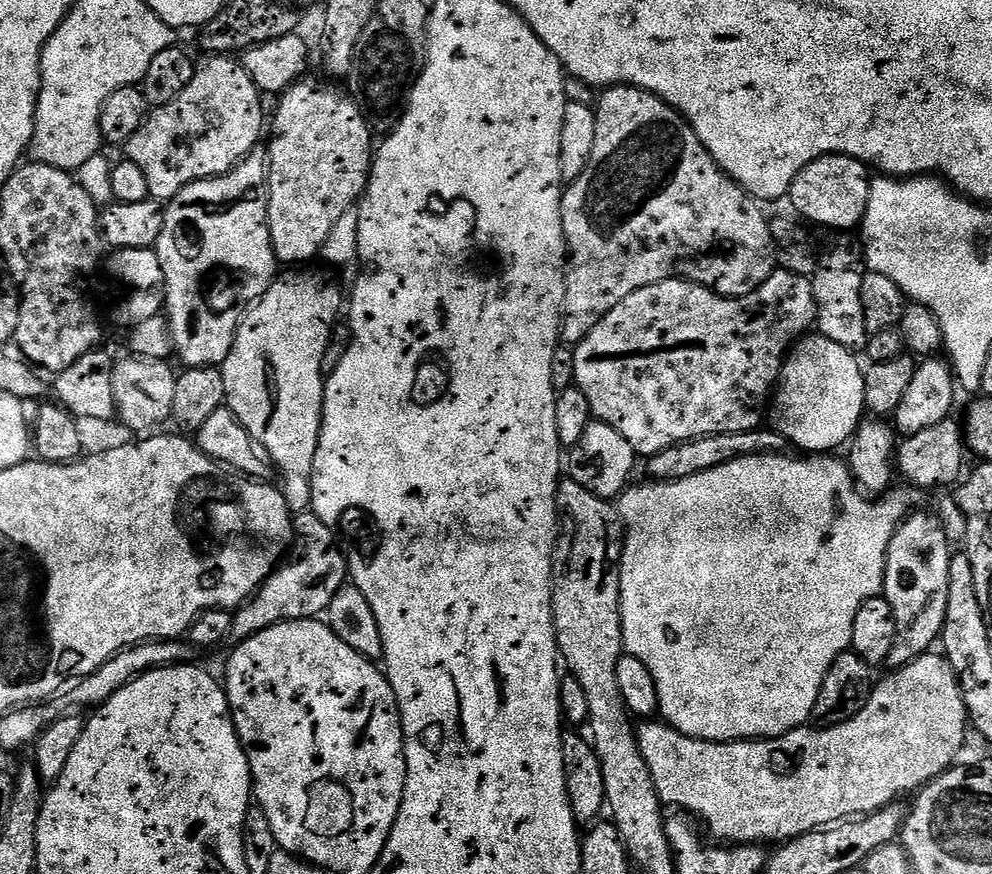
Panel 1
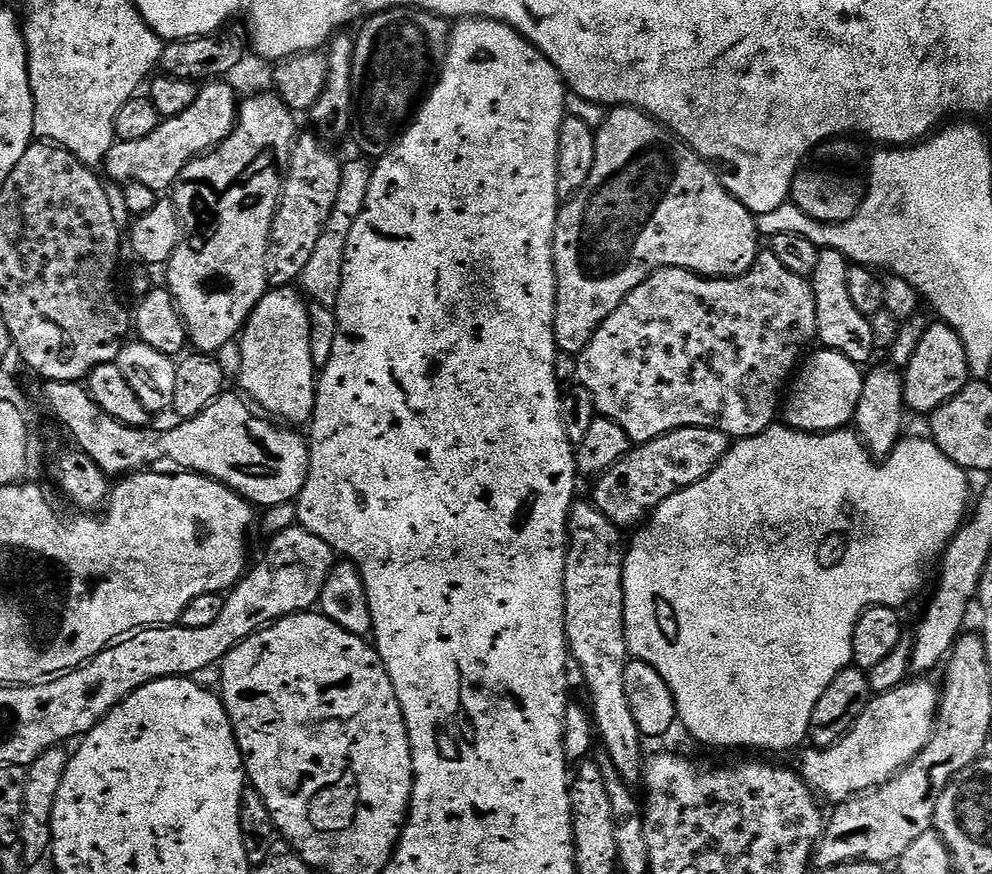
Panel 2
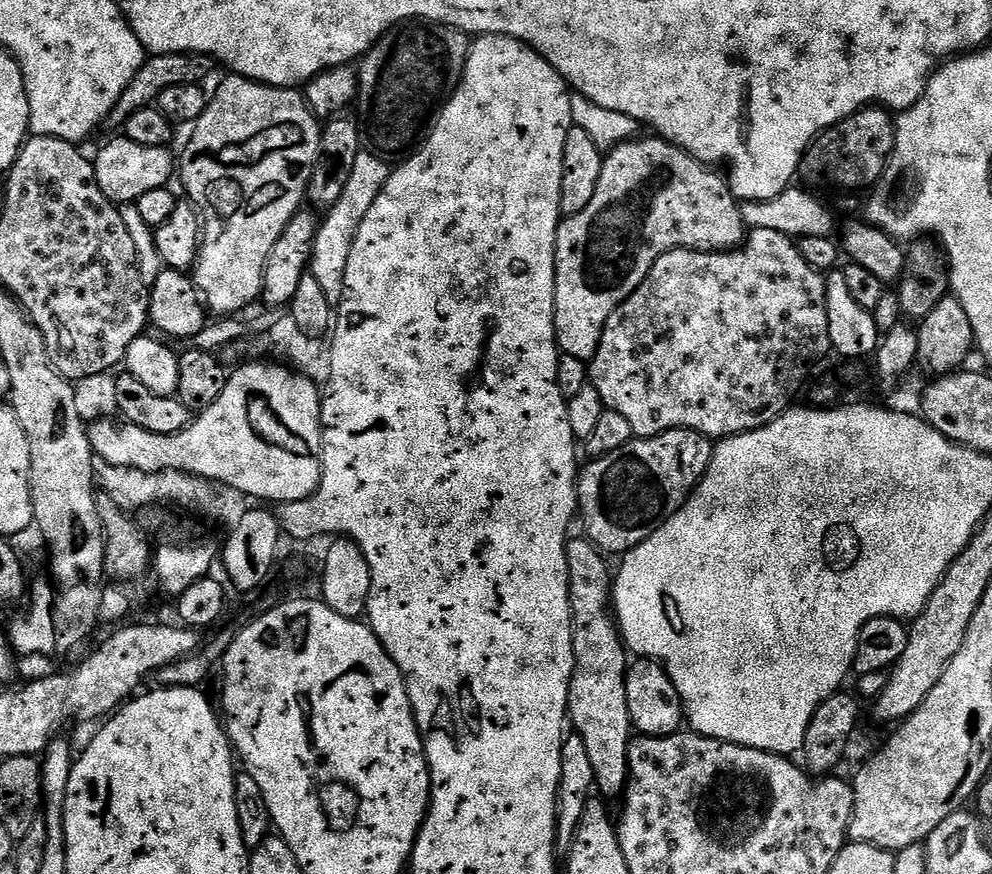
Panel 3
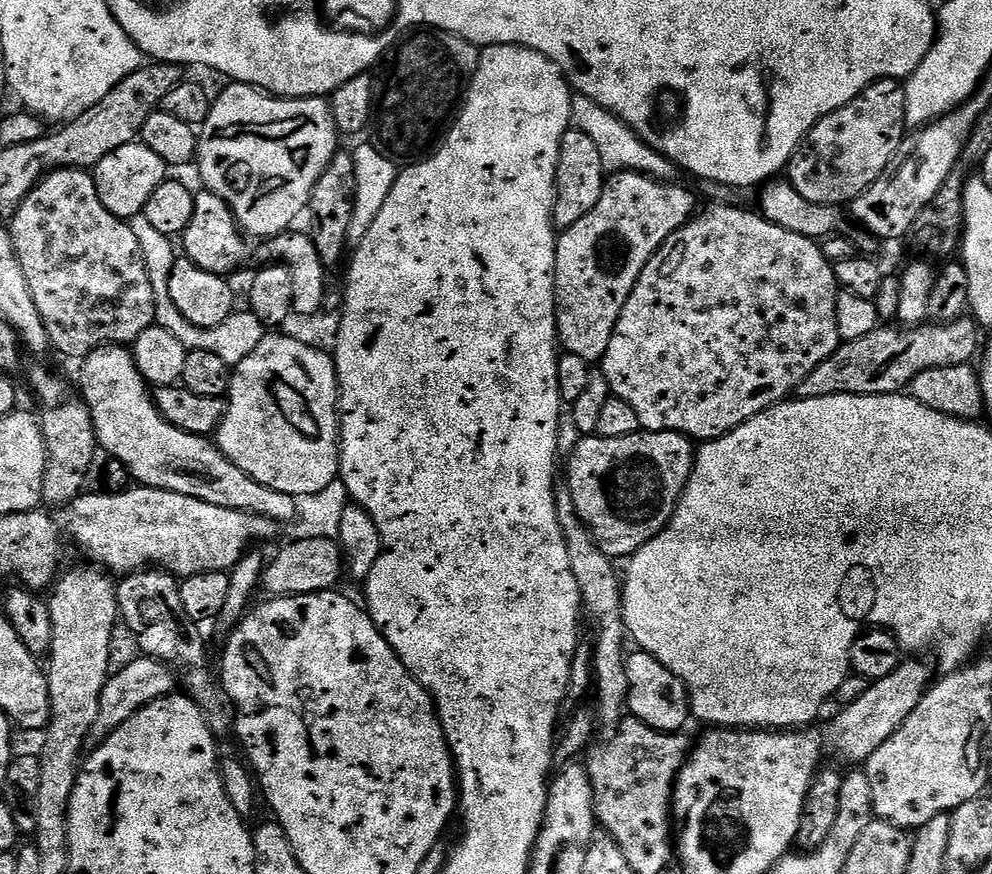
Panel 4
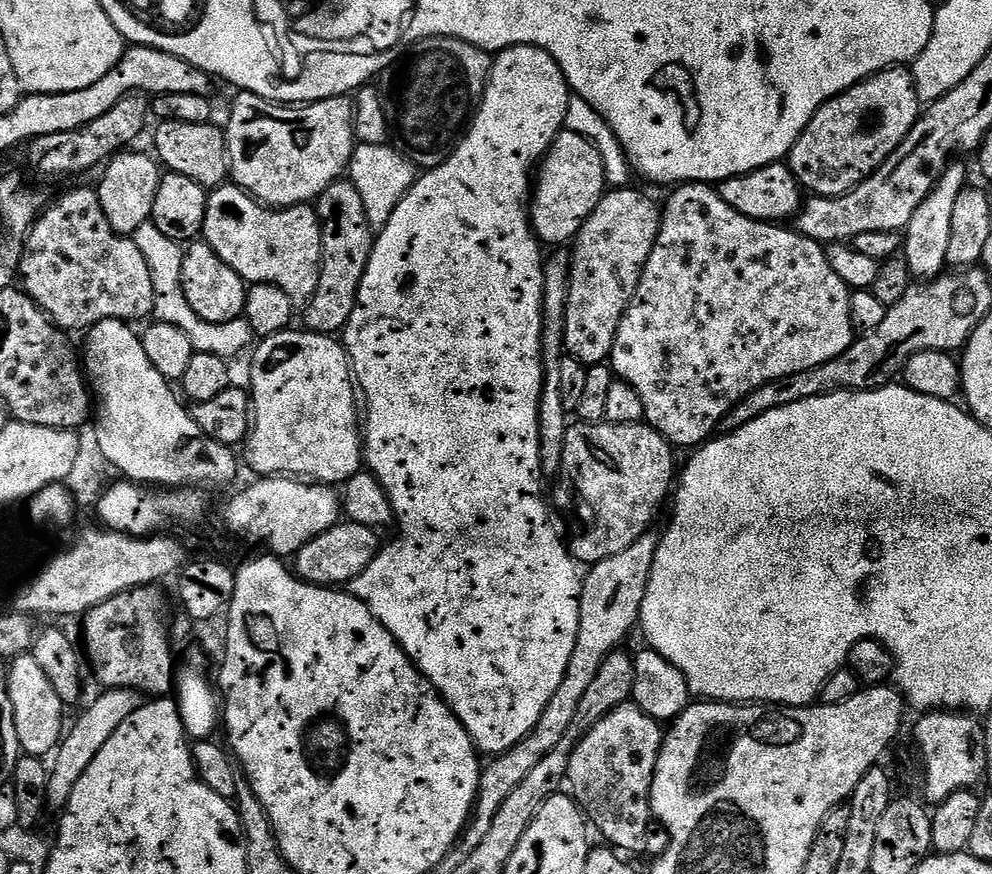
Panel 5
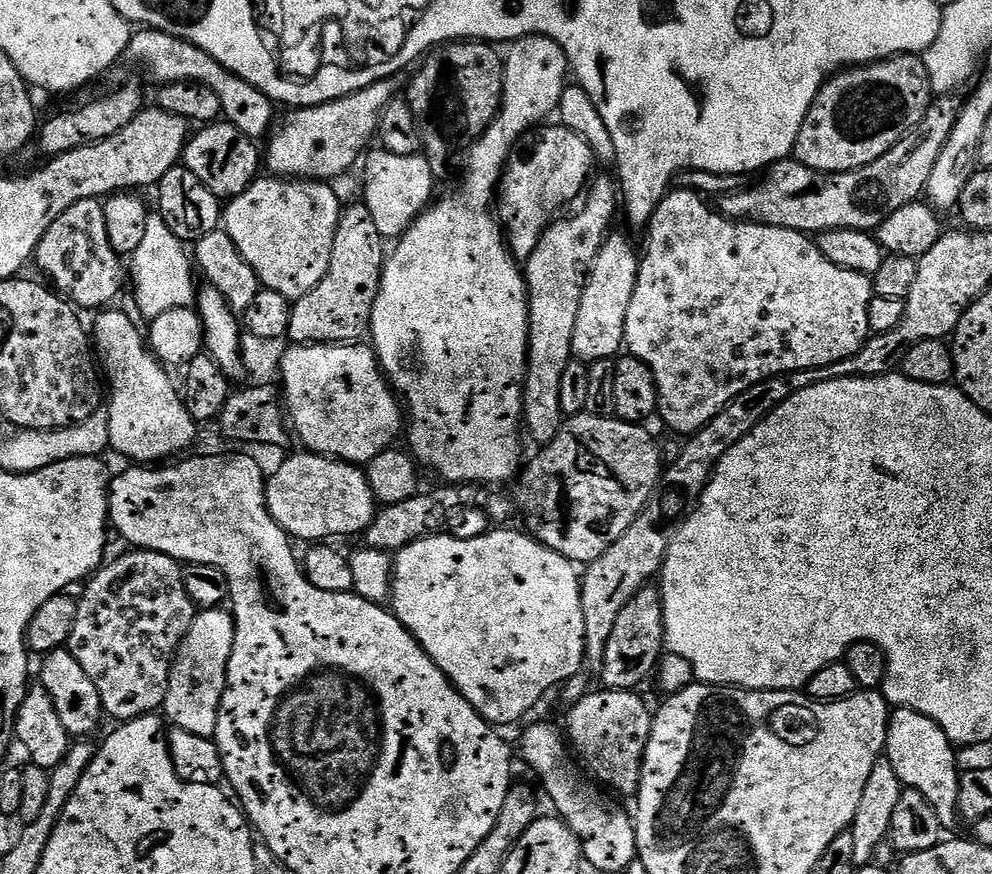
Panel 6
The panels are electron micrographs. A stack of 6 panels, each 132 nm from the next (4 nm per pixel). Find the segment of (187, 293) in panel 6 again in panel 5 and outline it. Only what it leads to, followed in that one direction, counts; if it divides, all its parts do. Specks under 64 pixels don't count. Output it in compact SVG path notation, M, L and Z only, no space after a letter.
M150 222L138 226L134 239L138 250L142 250L142 258L146 258L146 266L150 266L150 278L154 282L154 316L159 323L178 326L178 330L182 330L182 334L190 338L195 351L218 354L227 361L231 361L232 356L238 355L239 352L247 353L253 347L254 333L247 320L241 318L234 322L215 324L194 314L190 302L186 302L186 294L182 294L184 248L181 241L166 238L166 234L162 234L162 230L158 230L158 226Z

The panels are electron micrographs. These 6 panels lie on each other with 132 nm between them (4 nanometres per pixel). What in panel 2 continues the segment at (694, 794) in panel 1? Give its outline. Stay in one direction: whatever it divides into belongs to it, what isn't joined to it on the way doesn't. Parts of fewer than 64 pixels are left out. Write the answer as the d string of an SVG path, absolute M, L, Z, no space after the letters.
M912 678L894 690L873 695L864 713L856 719L855 726L848 731L848 735L843 736L836 744L831 744L829 748L809 747L809 752L801 758L798 765L798 771L806 783L813 785L825 801L828 799L832 800L831 802L843 802L859 796L862 792L881 788L893 776L897 776L927 746L932 729L936 727L936 710L940 703L940 694L937 685L932 685L928 680L931 679Z

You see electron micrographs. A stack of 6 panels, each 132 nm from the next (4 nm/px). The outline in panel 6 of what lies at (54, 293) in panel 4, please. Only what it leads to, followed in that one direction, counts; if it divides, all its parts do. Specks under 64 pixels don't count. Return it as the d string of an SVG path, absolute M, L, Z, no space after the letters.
M100 200L74 202L70 210L61 214L50 230L46 230L42 242L38 242L34 264L44 271L43 279L80 310L103 309L126 288L126 264L114 246L110 246L110 238L106 234L106 214Z

